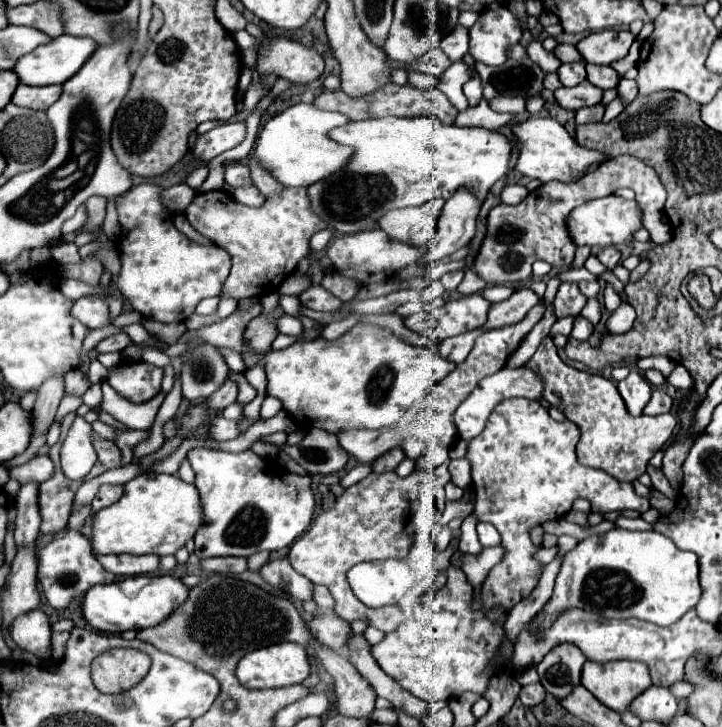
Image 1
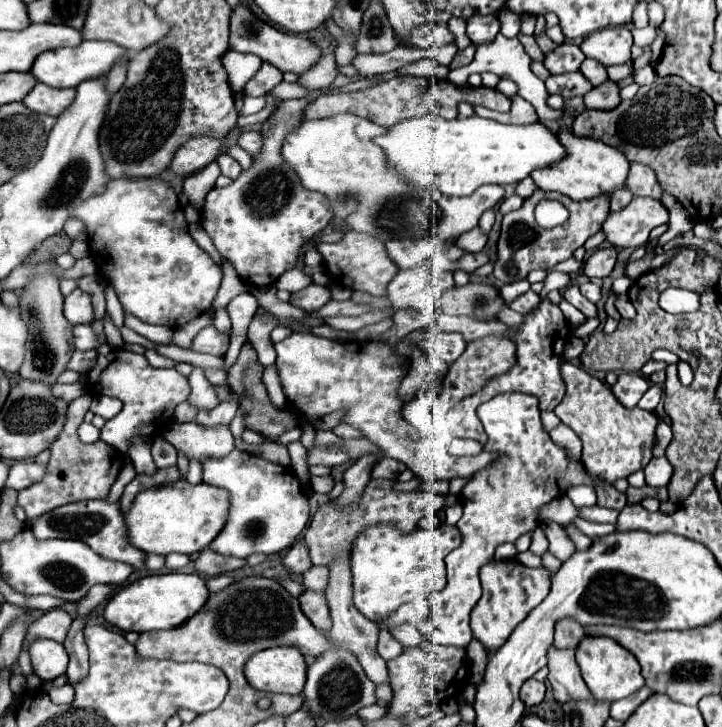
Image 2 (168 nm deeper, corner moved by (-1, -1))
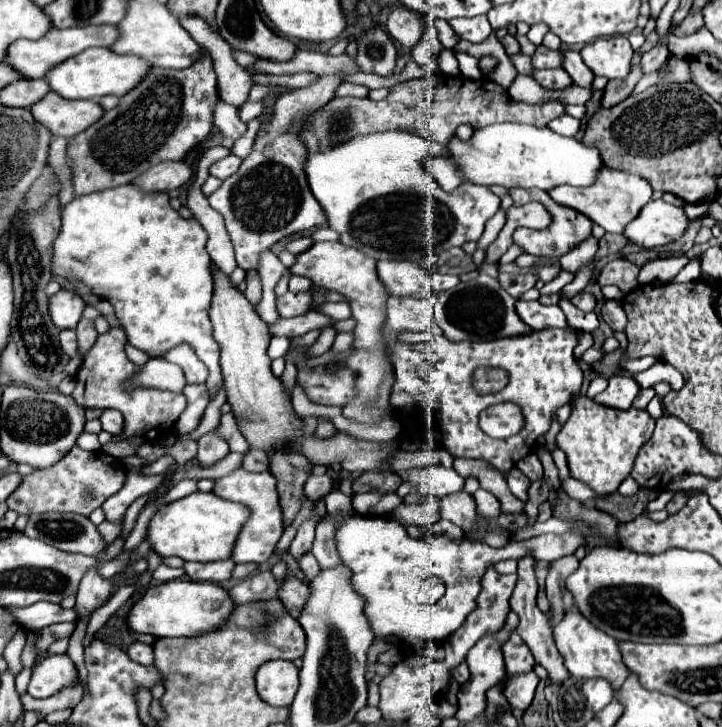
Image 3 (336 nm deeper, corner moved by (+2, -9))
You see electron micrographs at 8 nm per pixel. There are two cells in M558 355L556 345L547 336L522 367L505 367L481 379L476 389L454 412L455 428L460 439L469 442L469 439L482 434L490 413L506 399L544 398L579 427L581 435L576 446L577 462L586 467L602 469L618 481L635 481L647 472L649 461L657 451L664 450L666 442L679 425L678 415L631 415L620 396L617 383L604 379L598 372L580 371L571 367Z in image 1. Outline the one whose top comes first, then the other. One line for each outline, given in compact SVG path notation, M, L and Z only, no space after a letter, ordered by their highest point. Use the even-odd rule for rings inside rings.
M547 336L542 339L536 352L524 364L541 377L544 389L542 398L554 408L560 409L580 429L577 462L586 467L602 469L618 481L633 482L647 472L649 461L664 446L679 425L678 415L634 416L626 409L617 383L604 379L598 372L580 371L567 365L558 356L558 349Z
M524 366L518 368L505 367L492 375L488 375L488 377L484 377L478 383L476 389L470 393L469 397L466 397L465 401L454 412L455 428L457 428L460 439L465 439L469 442L469 439L482 434L490 413L502 401L517 397L539 400L542 398L543 389L541 377Z

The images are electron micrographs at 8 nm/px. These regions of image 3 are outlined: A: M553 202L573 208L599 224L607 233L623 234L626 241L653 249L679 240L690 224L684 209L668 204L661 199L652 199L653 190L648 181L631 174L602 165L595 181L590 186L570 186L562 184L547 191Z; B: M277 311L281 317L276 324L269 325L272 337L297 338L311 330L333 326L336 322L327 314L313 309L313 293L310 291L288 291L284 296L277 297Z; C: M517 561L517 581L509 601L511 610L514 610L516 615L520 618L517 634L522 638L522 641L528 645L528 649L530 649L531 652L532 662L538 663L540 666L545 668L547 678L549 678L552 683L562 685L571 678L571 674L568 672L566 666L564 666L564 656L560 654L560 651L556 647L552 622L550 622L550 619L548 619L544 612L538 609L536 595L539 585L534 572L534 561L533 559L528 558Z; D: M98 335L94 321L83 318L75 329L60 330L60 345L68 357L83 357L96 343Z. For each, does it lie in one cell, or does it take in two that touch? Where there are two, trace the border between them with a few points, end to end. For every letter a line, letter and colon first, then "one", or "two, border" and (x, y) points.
A: two, border (652, 200), (650, 199), (623, 228), (623, 233)
B: two, border (312, 309), (294, 317), (280, 317)
C: one
D: two, border (75, 329), (78, 342), (77, 355)

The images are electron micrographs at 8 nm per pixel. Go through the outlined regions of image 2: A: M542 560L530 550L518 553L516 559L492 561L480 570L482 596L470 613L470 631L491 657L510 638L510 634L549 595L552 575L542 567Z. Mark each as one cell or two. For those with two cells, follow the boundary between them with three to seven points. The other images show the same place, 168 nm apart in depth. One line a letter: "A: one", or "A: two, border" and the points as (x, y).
A: two, border (516, 560), (529, 567), (541, 567)

